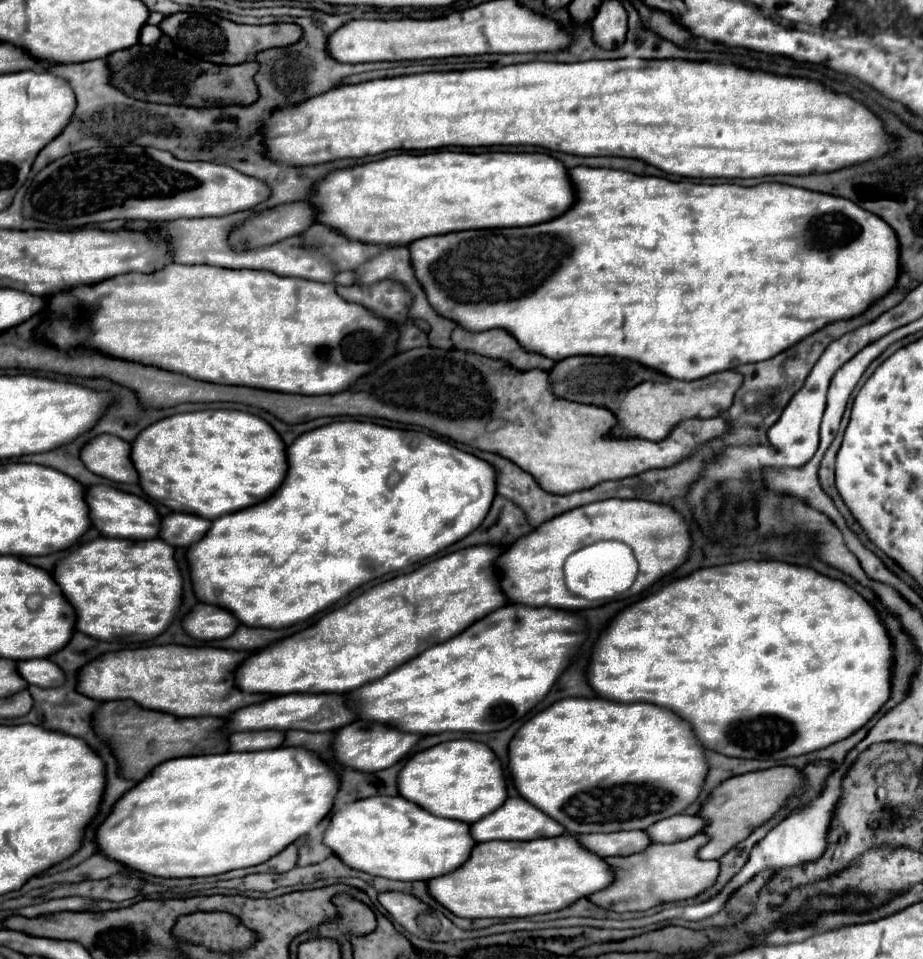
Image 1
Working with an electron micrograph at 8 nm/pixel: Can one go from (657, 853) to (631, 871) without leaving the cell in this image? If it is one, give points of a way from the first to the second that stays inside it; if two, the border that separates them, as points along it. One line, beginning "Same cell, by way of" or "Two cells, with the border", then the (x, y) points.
Same cell, by way of (646, 866)

